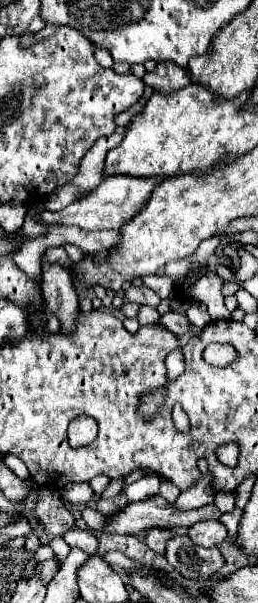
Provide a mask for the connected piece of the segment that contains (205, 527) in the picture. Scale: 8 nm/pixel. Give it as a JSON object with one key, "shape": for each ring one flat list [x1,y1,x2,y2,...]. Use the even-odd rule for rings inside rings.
{"shape":[[200,521,188,529,188,537,202,547,214,547,228,537,226,527,220,521]]}

